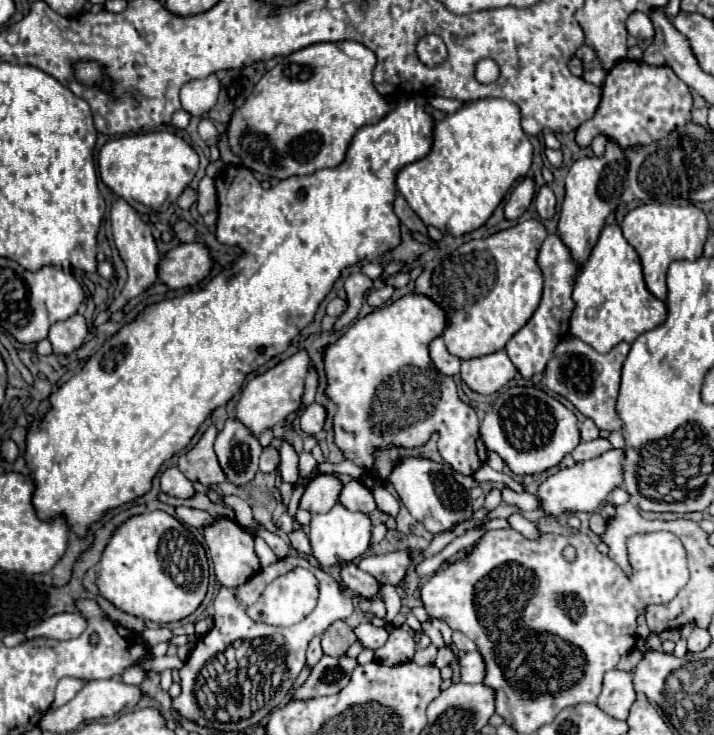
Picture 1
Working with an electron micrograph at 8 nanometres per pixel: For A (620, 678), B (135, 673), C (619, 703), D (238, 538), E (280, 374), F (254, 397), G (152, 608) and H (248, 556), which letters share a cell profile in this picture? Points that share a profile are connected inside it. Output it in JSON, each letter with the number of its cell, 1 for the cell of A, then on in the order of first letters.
{"A":1,"B":2,"C":1,"D":3,"E":4,"F":4,"G":5,"H":3}

